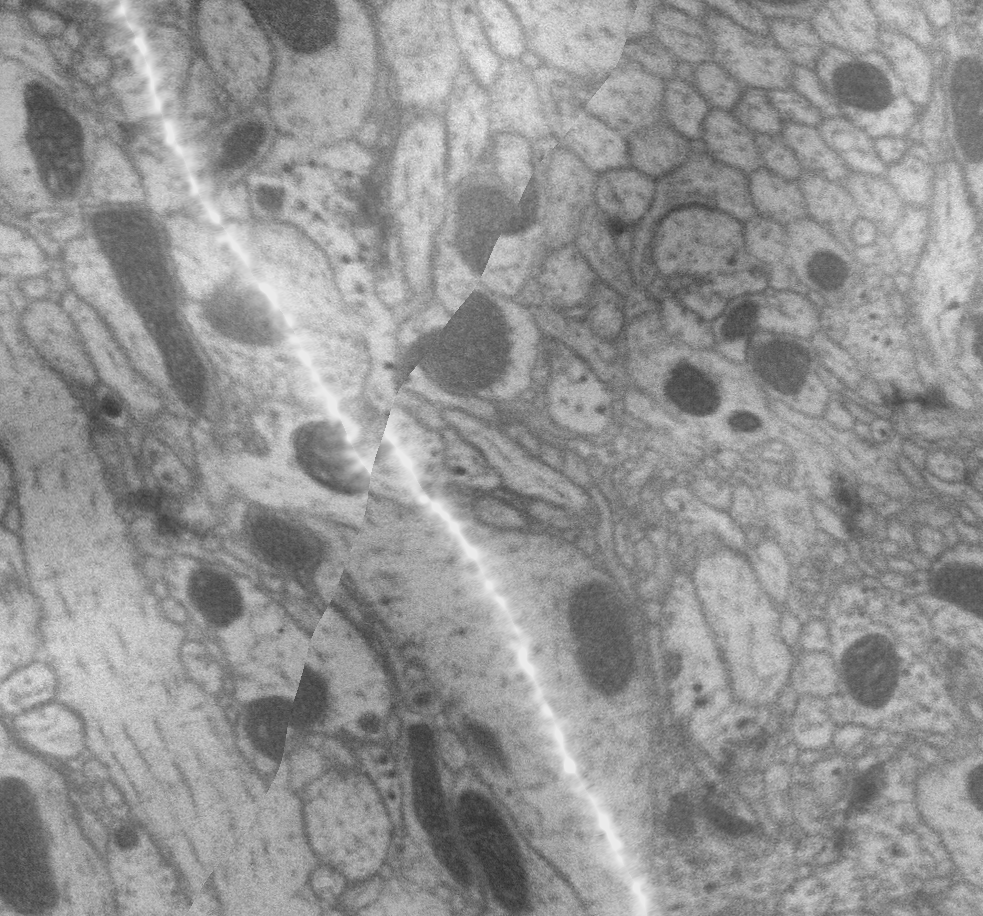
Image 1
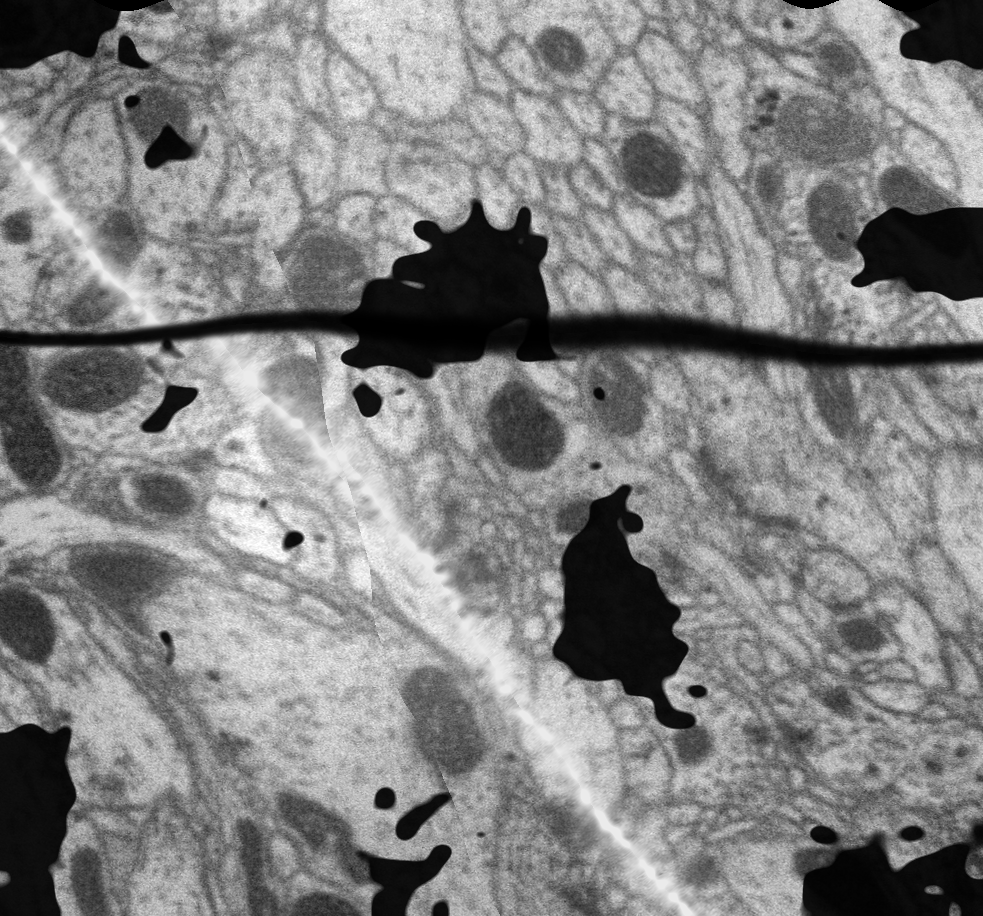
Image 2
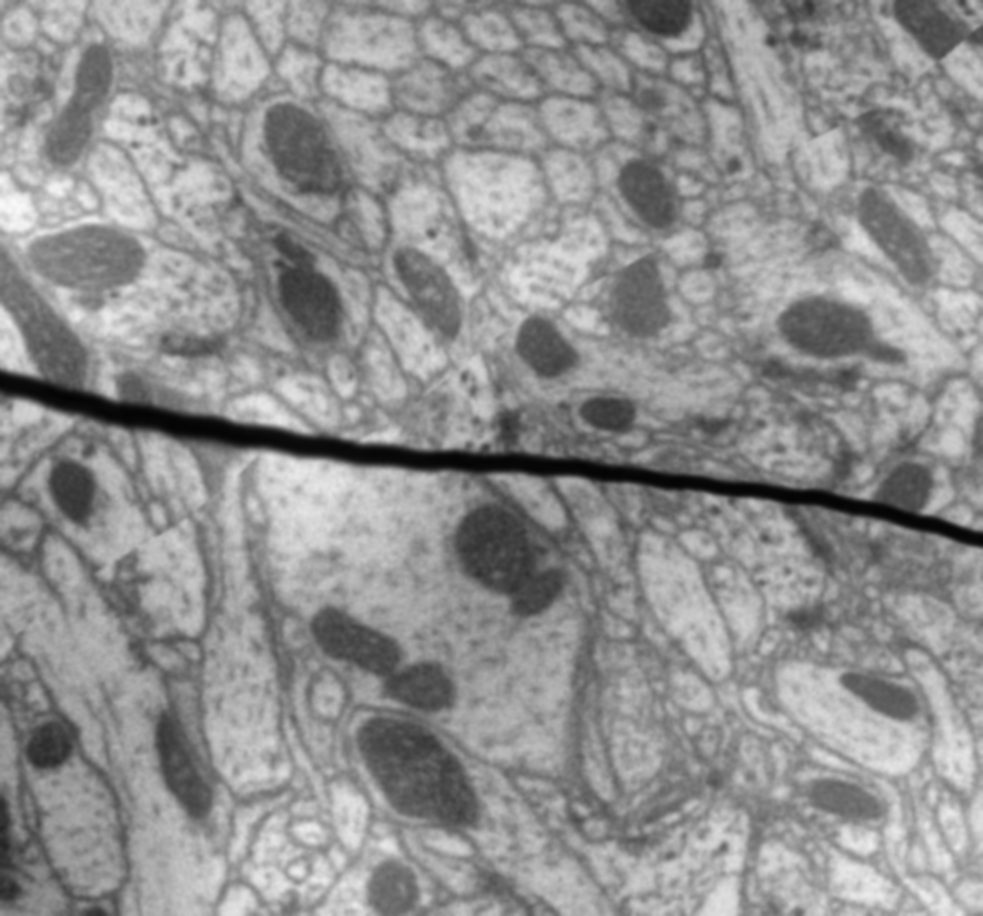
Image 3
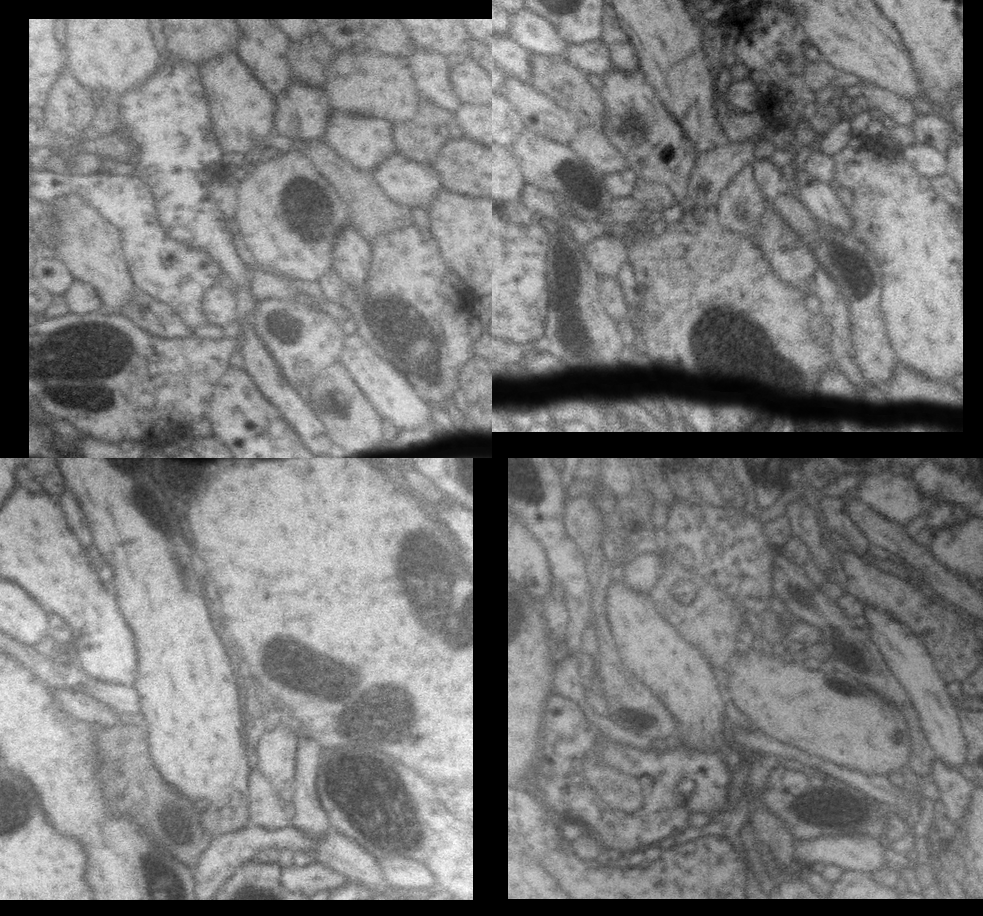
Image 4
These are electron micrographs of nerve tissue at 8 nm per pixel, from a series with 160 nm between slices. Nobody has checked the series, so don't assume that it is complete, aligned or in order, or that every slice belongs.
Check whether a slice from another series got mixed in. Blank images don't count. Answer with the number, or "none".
none

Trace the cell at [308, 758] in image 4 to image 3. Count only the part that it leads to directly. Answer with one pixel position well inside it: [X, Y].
[351, 811]

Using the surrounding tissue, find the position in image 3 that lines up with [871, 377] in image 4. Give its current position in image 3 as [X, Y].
[974, 352]

